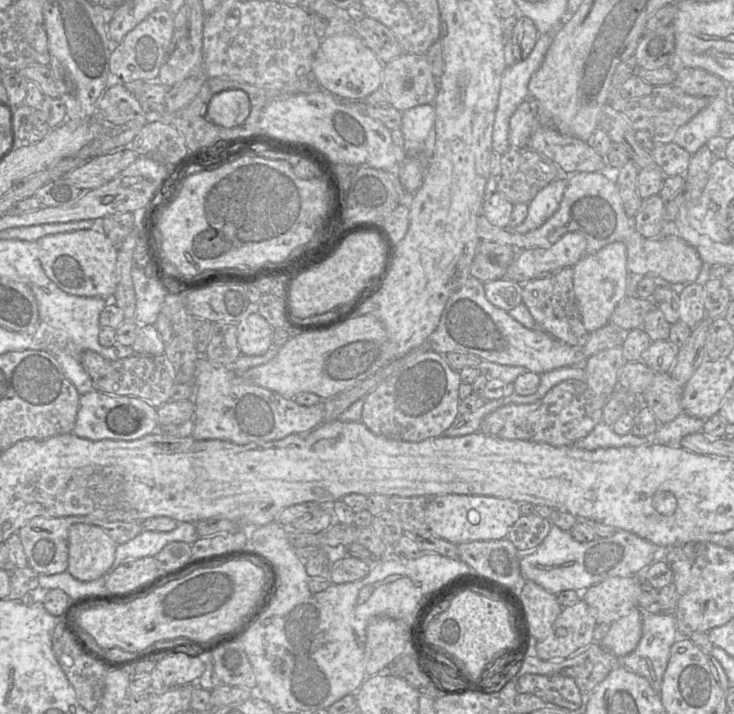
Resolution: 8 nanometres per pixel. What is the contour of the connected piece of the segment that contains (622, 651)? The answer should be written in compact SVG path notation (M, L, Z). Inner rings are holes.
M634 608L626 616L610 624L601 645L618 658L631 653L642 637L642 613L644 612L639 608Z

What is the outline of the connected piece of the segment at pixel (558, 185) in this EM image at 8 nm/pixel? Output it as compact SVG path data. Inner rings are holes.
M562 175L542 190L530 201L527 216L525 220L513 229L508 229L511 233L526 234L542 226L552 215L558 210L563 199L564 192L568 184L568 177L570 175Z

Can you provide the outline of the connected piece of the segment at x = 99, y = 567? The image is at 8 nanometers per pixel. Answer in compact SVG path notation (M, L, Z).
M74 524L69 529L68 548L67 571L77 580L91 582L111 568L117 544L98 526Z

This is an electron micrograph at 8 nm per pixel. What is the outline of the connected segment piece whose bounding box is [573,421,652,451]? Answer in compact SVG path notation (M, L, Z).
M601 421L587 436L576 441L573 445L588 451L609 447L637 447L649 443L651 437L637 437L631 433L621 436L614 433L611 427Z

